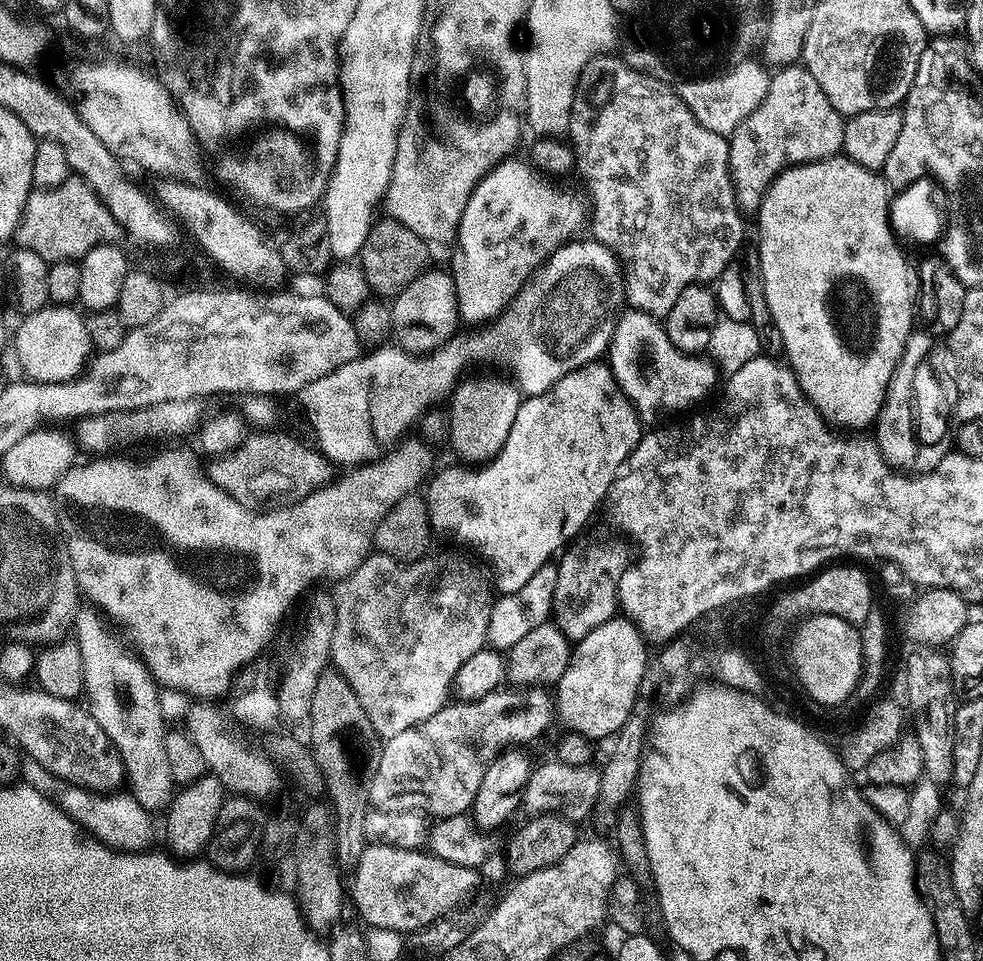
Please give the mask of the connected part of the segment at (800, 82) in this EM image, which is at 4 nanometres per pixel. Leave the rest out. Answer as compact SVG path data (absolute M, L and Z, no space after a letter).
M805 68L799 71L785 71L776 79L776 83L766 90L766 99L758 106L730 135L728 140L728 169L734 186L736 204L741 213L755 214L760 211L760 204L768 187L775 182L777 176L786 168L798 164L813 164L816 160L831 160L844 147L845 117L841 116L834 106L830 106L830 98L822 94L822 86L814 82L814 74Z

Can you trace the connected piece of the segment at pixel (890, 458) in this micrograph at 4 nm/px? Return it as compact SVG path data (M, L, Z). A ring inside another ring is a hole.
M913 330L904 343L904 352L896 361L896 369L892 374L892 381L888 384L888 393L884 398L884 405L880 408L874 425L874 439L880 448L880 453L885 462L896 469L897 472L905 474L919 474L932 471L934 464L928 458L922 458L922 454L916 449L916 440L912 437L912 424L908 421L908 396L914 390L914 378L920 365L928 358L928 353L934 347L926 333Z

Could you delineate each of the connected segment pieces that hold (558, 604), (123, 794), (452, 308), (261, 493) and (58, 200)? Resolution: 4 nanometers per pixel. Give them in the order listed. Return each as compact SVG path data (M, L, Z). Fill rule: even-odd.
M573 543L559 557L556 564L558 582L554 582L550 615L551 623L556 624L558 630L562 630L562 634L566 634L570 642L586 638L590 630L598 630L602 622L611 620L617 615L617 577L614 573L627 568L630 563L630 555L628 556L627 550L620 544L575 544Z
M29 759L21 765L21 777L107 848L114 848L118 852L146 852L153 847L149 809L140 805L127 791L117 790L107 794L92 792L89 788L71 784L68 780L50 774L40 763Z
M425 270L414 277L390 304L390 336L405 352L423 354L440 348L457 335L456 287L447 271Z
M256 430L245 435L244 440L232 452L215 457L214 462L207 465L206 475L217 484L222 491L230 494L242 506L259 509L261 506L283 506L289 502L301 500L316 488L323 488L334 476L333 465L317 451L315 447L302 444L292 436L284 433L268 432L272 430Z
M75 174L59 183L32 191L16 227L15 243L21 248L34 250L38 258L55 262L76 260L95 244L115 241L118 233L116 219L109 214L92 216L92 200L94 193L91 186Z

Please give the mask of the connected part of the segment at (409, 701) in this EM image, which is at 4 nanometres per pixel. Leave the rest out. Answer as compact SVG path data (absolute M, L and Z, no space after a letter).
M428 554L418 560L401 562L392 556L372 555L365 555L364 561L335 585L336 621L334 622L330 664L344 677L350 690L354 690L354 694L377 737L387 738L394 734L402 734L402 730L410 730L410 726L422 723L426 718L433 716L439 708L443 708L445 704L449 703L452 680L458 674L458 666L462 666L462 662L466 662L466 658L478 654L478 650L485 647L494 592L486 576L486 581L484 581L483 574L470 561L463 560L460 556L432 556L433 554Z

